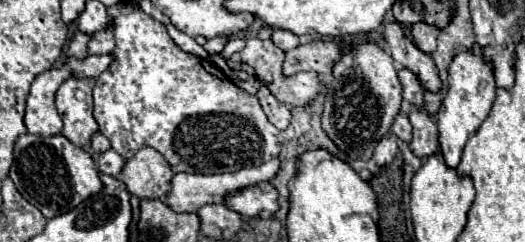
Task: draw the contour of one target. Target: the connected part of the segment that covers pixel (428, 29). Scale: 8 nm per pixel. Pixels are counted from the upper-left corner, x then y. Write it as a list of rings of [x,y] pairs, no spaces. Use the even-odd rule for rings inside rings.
[[[416,22],[412,26],[412,38],[416,42],[416,46],[430,54],[432,50],[436,50],[436,38],[440,34],[440,28],[438,26],[432,26],[432,24],[426,24],[426,22]]]

